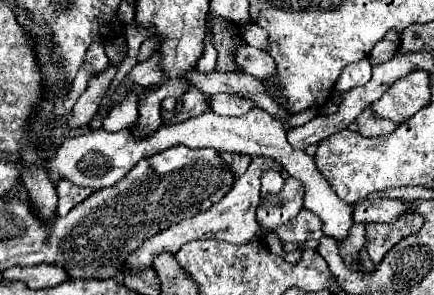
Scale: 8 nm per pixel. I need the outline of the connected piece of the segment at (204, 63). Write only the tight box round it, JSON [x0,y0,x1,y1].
[197,30,217,72]

